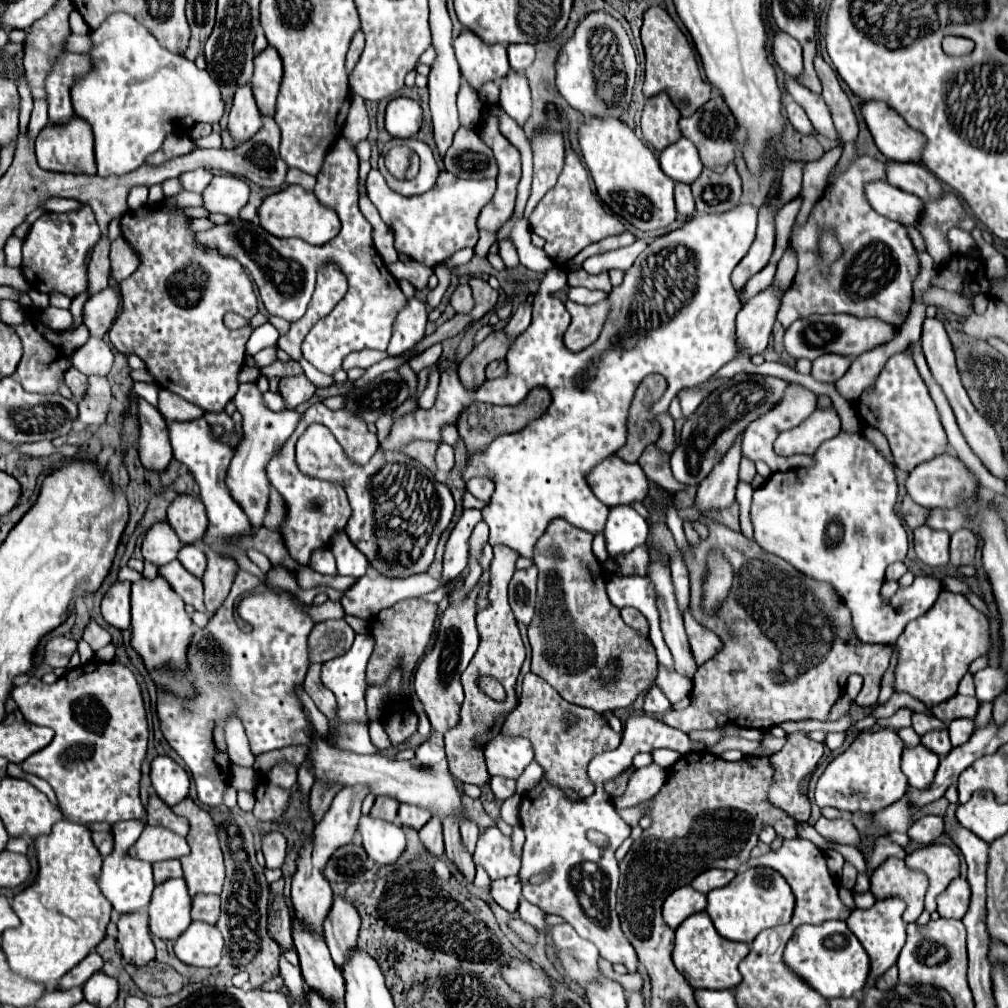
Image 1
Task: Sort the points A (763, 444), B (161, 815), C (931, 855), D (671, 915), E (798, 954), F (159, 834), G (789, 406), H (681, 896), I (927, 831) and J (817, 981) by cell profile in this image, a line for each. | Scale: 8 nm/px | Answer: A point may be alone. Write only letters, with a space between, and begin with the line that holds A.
A G
B
C
D H
E J
F
I

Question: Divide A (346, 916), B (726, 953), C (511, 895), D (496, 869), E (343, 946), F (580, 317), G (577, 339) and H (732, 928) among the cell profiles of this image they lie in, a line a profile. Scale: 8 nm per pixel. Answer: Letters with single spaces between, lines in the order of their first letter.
A E
B
C
D
F G
H

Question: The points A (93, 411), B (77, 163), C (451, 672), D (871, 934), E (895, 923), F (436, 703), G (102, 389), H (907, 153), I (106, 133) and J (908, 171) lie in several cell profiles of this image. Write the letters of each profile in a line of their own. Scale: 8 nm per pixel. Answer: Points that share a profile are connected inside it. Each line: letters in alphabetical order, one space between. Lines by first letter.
A G
B
C F
D E
H
I
J

